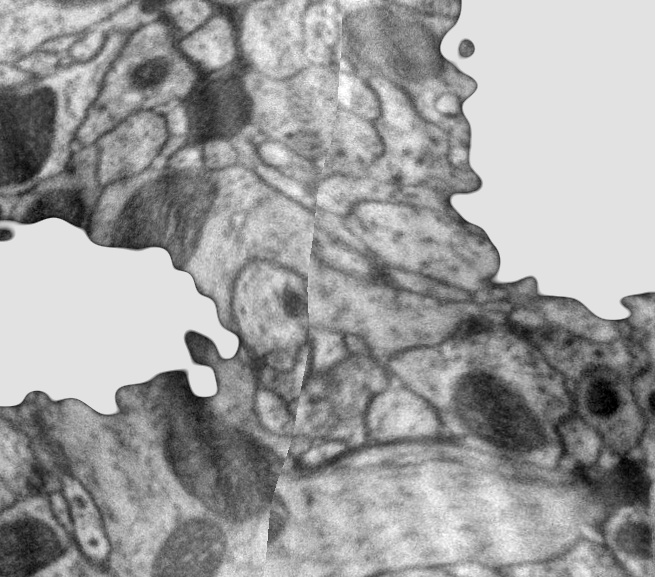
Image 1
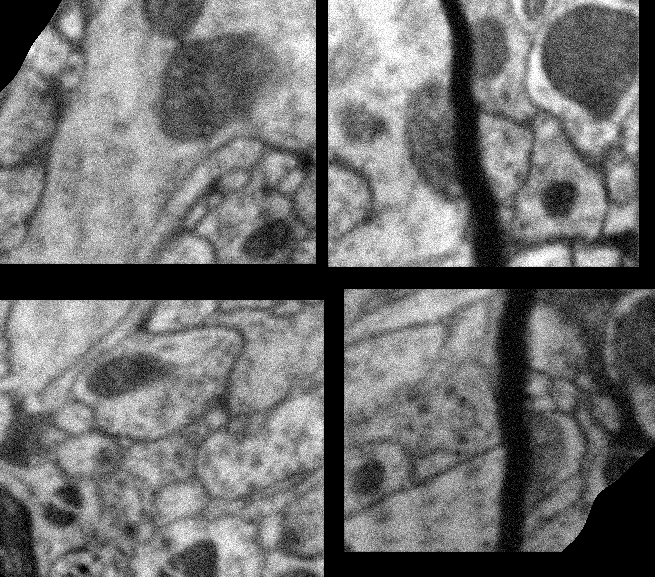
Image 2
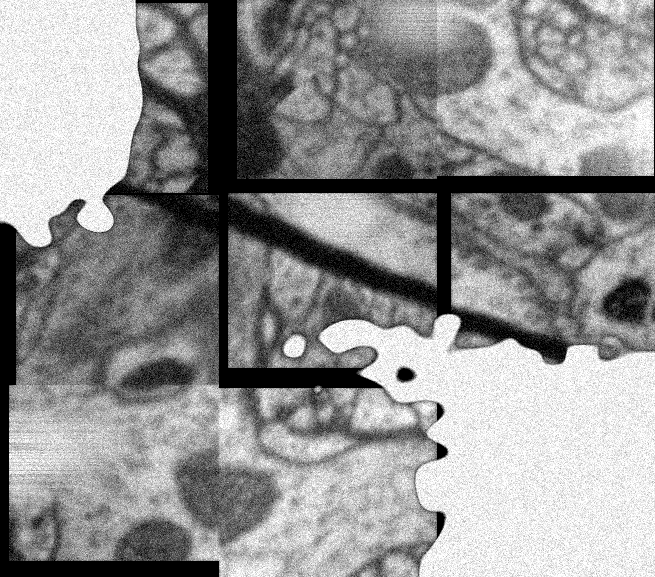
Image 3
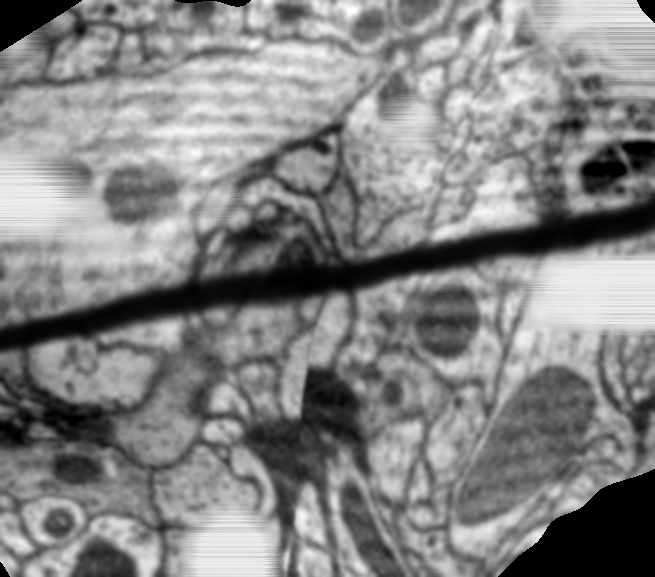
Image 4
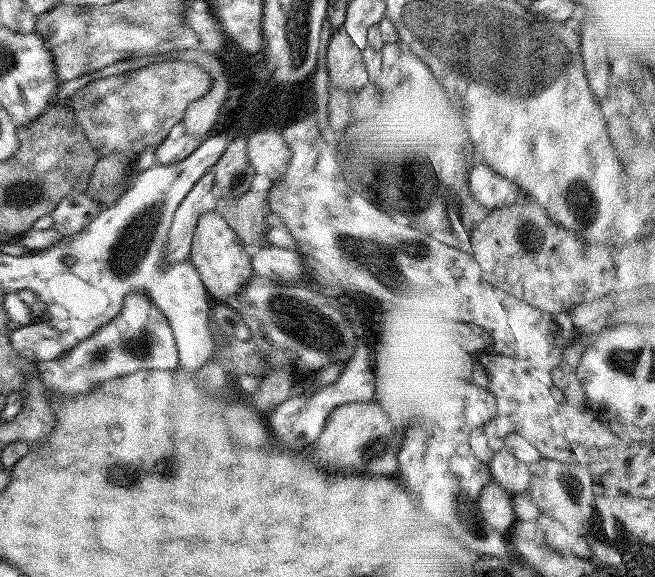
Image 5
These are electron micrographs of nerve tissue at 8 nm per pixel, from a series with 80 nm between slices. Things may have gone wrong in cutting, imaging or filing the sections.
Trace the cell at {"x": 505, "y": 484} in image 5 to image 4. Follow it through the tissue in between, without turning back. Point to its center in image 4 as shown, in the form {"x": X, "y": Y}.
{"x": 456, "y": 105}

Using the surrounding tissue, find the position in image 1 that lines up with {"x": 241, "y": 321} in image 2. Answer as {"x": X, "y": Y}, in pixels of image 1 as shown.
{"x": 387, "y": 371}

